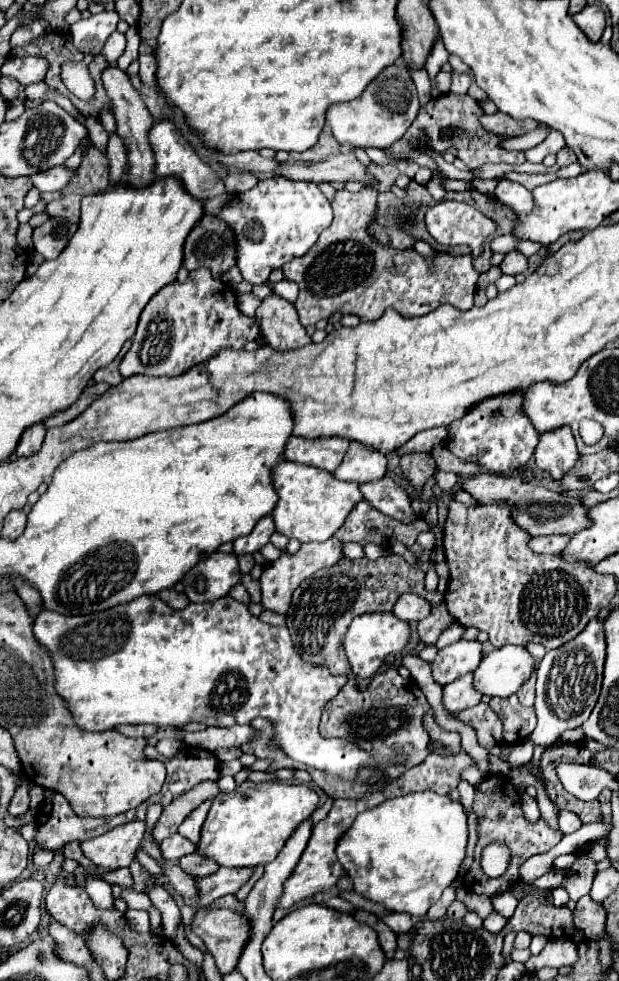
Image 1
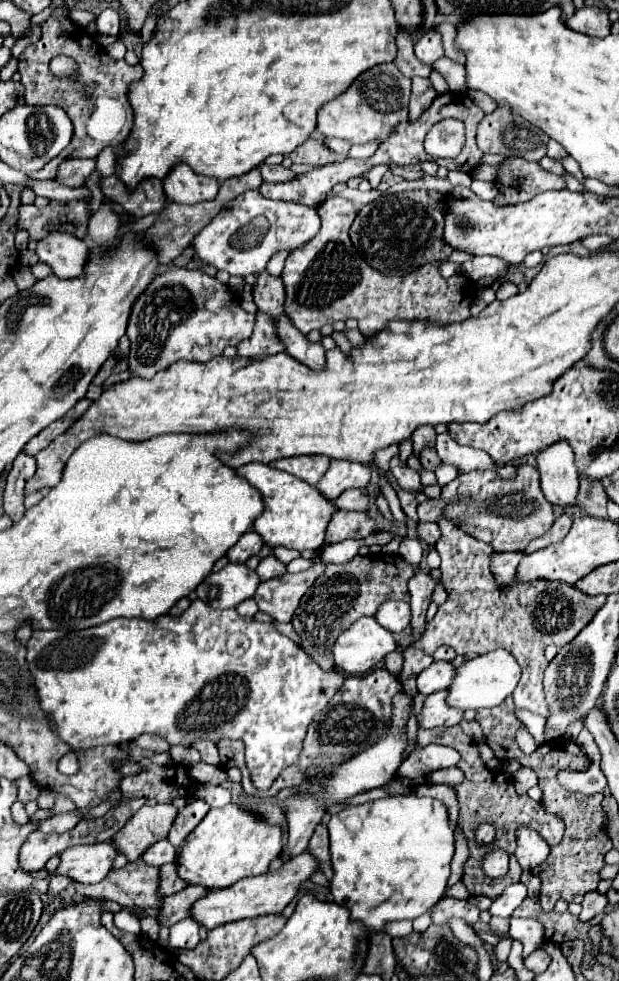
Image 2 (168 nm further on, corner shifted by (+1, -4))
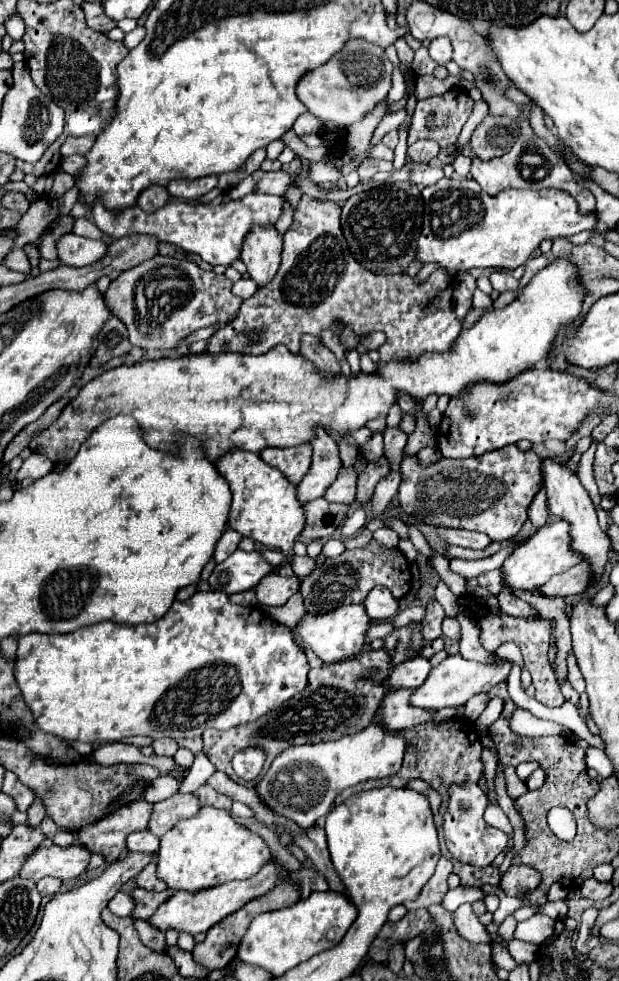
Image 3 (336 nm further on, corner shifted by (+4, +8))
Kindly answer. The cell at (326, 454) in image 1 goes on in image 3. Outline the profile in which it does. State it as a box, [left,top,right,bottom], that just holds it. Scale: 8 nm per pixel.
[261,444,311,484]

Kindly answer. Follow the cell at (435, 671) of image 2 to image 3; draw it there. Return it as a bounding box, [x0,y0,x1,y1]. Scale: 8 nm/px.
[383,656,431,690]

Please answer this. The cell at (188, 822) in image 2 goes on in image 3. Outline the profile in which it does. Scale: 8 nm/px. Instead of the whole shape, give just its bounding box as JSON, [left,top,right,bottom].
[147,794,201,838]

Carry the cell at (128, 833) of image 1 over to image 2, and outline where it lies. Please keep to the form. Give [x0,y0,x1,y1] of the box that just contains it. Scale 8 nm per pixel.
[56,842,118,884]

